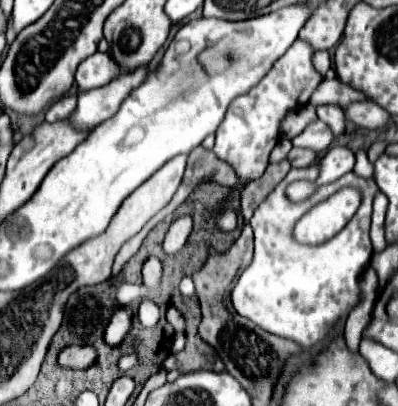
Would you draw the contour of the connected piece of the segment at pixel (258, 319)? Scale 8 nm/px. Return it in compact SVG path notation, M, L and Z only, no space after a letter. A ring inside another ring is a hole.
M320 165L304 169L290 169L290 173L274 187L266 201L254 211L250 225L254 229L254 259L246 271L238 277L232 289L234 309L278 337L286 337L304 349L312 349L330 333L338 319L354 309L360 301L360 279L372 259L372 243L369 229L374 196L378 187L372 179L348 173L338 181L320 187L308 201L292 203L286 199L284 189L296 179L314 181L320 173ZM342 187L356 187L362 191L362 205L354 219L330 241L322 245L298 245L290 235L294 223L320 201L328 199Z

